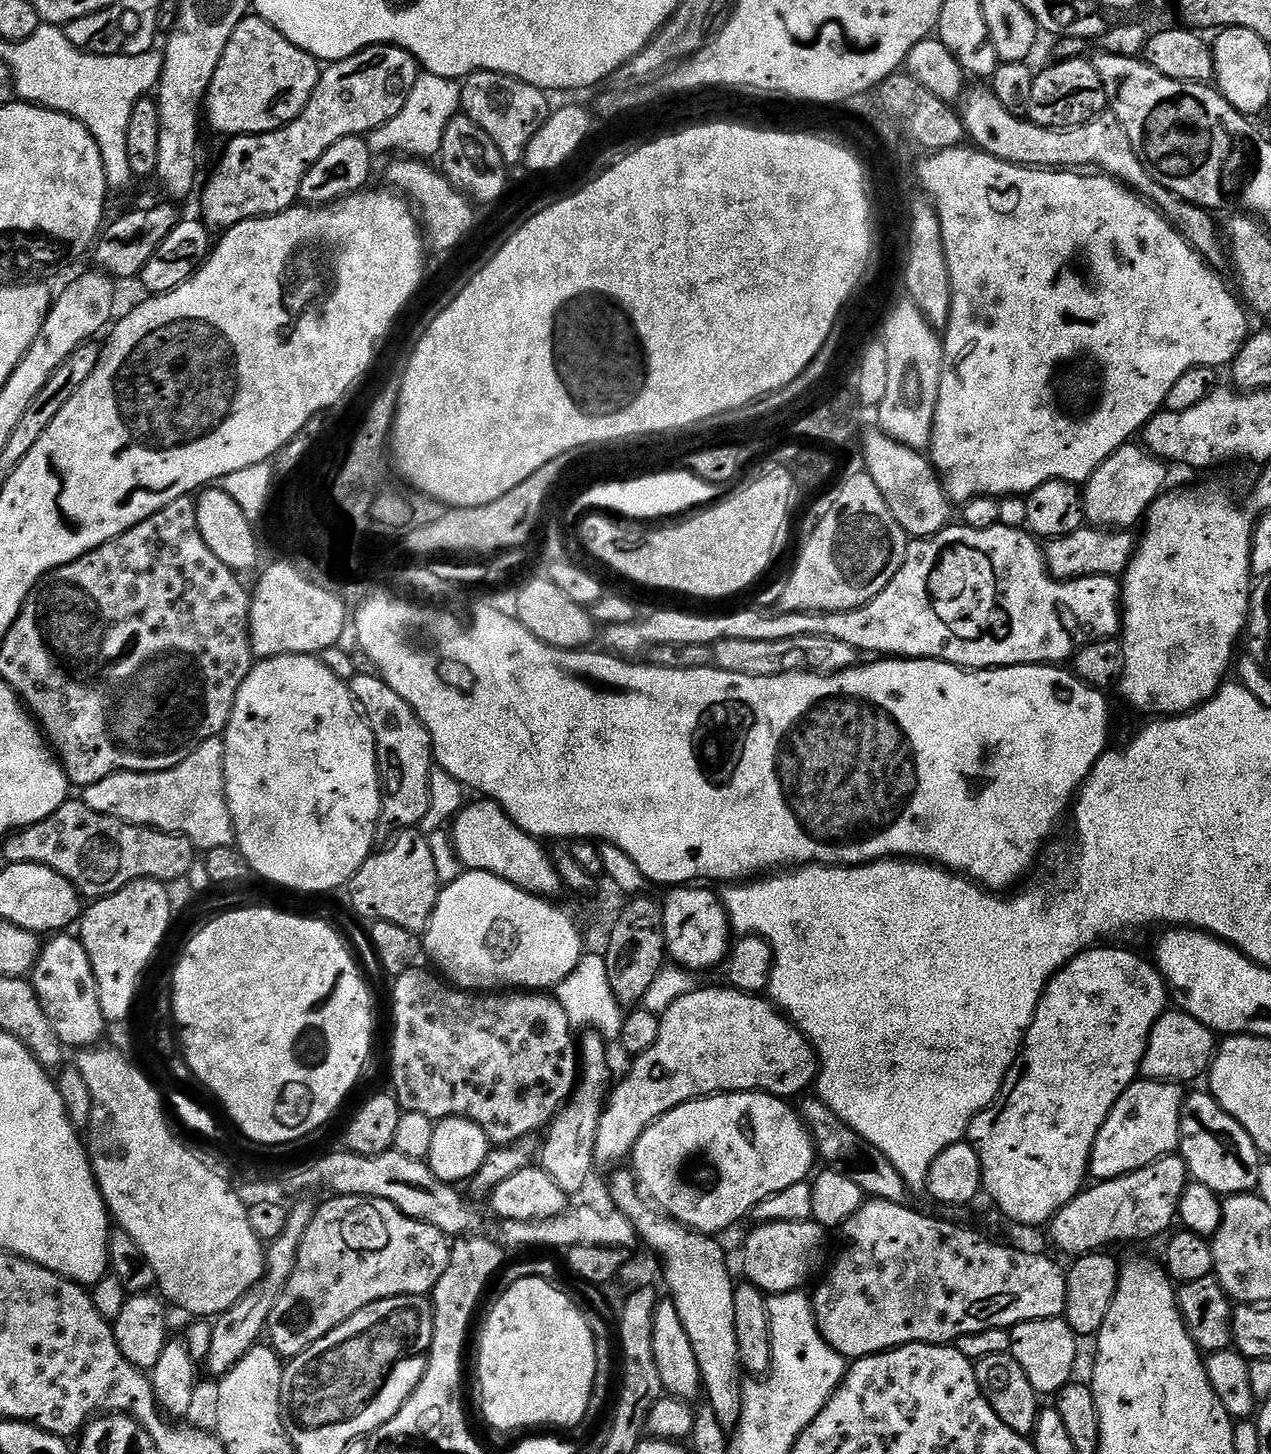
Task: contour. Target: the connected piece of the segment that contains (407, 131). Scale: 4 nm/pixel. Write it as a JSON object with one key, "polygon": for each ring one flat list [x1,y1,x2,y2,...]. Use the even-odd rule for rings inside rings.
{"polygon":[[424,72,414,82,414,90,410,90,406,106,402,106,402,110,390,118,390,122,371,133,370,147,373,153,392,152,388,154,403,154,408,158,435,157,442,146,446,126,461,111,460,89,461,85,457,81]]}

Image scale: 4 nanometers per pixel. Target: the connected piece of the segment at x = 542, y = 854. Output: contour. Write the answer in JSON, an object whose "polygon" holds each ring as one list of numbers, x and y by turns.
{"polygon":[[477,799,477,804,471,802,465,803,464,806,456,813,450,824,450,835,452,845,458,854,461,865,465,869,473,872,489,872,491,876,502,878,519,888,521,893,531,894,536,898,552,898,555,892,562,888,558,870,556,869,553,857,550,852,543,848,541,841,532,836,529,832,523,832,513,820,502,811,500,805,487,799]]}

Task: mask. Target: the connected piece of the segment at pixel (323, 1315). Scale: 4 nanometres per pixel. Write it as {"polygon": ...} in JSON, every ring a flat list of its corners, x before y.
{"polygon":[[333,1195,331,1199,313,1211,310,1226,306,1226,300,1243,294,1270,268,1315,266,1340,282,1358,297,1356,348,1317,363,1313,369,1306,387,1300,389,1296,431,1293,448,1265,450,1240,442,1230,438,1230,438,1226,429,1224,427,1220,415,1220,398,1210,394,1202,377,1196]]}

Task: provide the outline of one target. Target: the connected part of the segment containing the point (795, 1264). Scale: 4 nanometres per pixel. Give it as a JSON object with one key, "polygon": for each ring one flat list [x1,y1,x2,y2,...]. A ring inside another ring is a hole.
{"polygon":[[773,1220,770,1224,757,1223,756,1229,748,1236,744,1244,744,1272,747,1281,765,1294,777,1292,793,1292,801,1287,800,1284,812,1272,812,1263,820,1252,826,1236,825,1228,815,1220]]}

